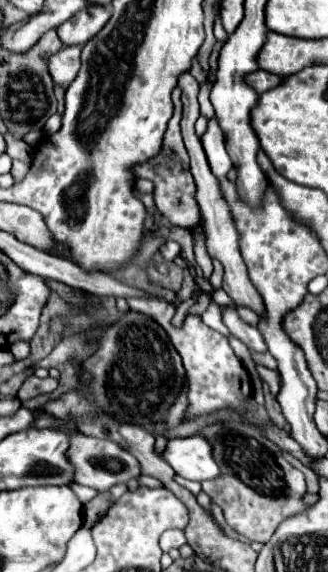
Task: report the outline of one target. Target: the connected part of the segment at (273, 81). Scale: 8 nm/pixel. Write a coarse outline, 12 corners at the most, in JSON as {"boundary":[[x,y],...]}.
{"boundary":[[269,71],[251,73],[247,81],[261,95],[281,85],[283,77]]}

